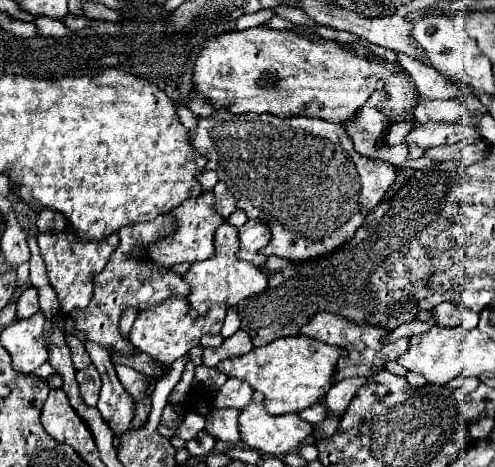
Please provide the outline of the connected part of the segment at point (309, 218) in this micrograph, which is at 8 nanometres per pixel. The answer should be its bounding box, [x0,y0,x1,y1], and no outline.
[191,112,395,262]

